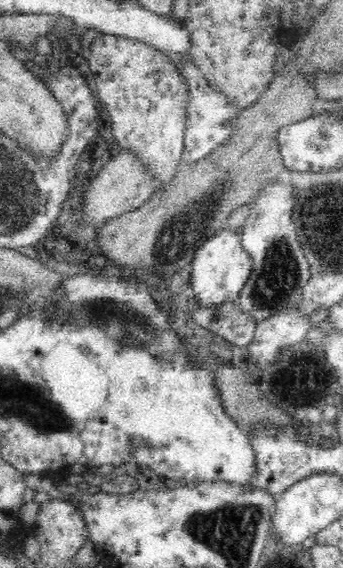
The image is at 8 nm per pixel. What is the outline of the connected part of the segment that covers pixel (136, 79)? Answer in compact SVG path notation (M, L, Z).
M101 32L88 57L97 97L106 103L112 131L121 148L132 148L151 163L166 185L178 171L190 121L190 80L168 53L145 40Z

